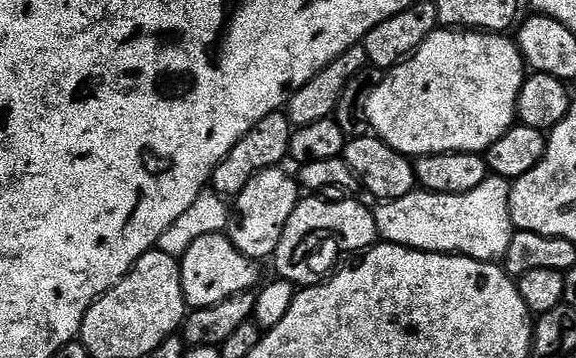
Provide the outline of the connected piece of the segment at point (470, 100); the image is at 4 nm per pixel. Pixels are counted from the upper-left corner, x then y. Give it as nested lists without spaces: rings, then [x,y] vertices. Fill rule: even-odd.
[[[438,27],[410,57],[405,58],[400,65],[388,70],[382,76],[379,87],[375,87],[375,91],[371,91],[371,99],[367,99],[365,118],[369,121],[370,130],[376,136],[389,144],[395,151],[405,154],[410,159],[426,157],[432,153],[484,154],[485,150],[491,147],[491,143],[495,143],[495,139],[503,139],[503,135],[507,135],[507,131],[512,129],[517,121],[517,100],[526,76],[527,66],[525,60],[519,51],[516,40],[512,36],[504,33],[478,33],[476,31],[458,31],[456,29]]]

